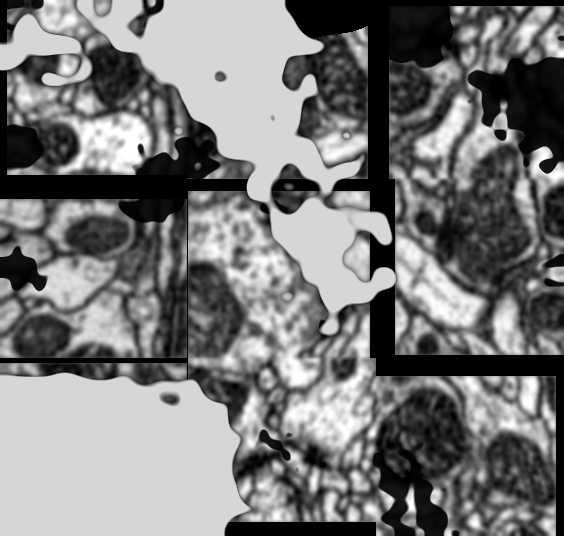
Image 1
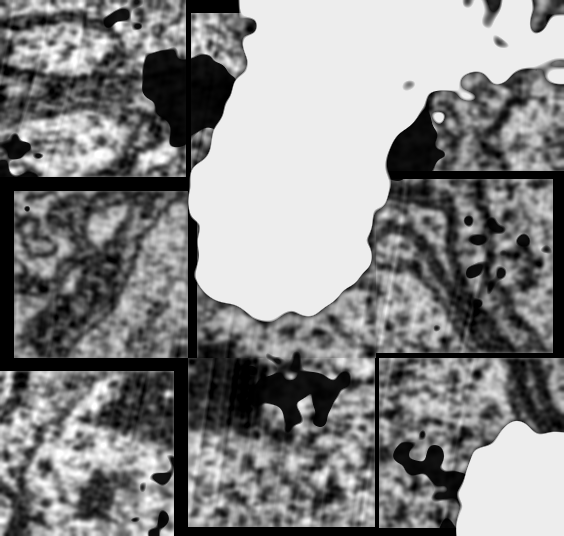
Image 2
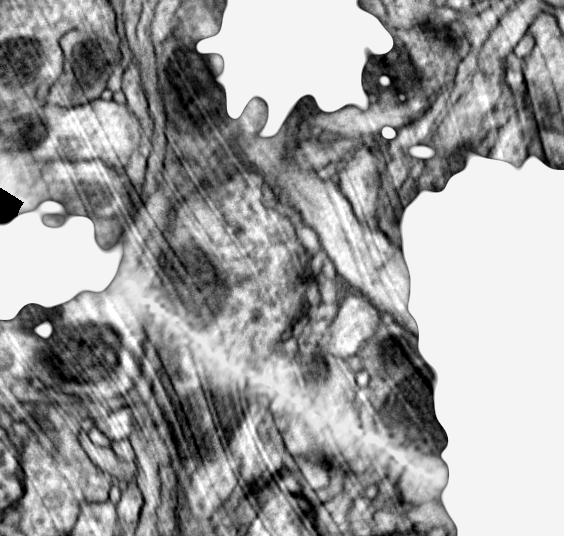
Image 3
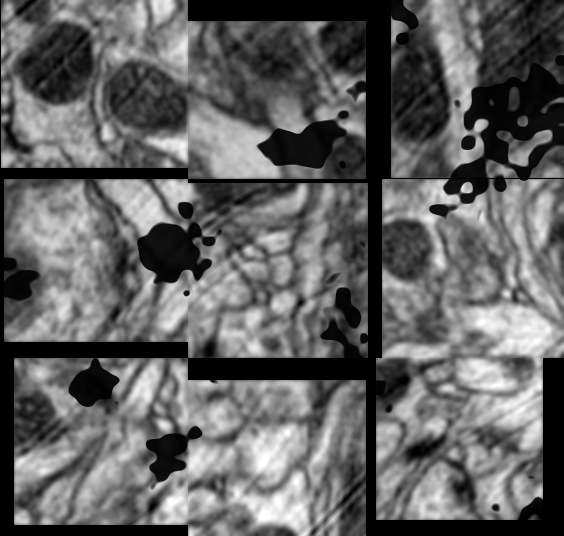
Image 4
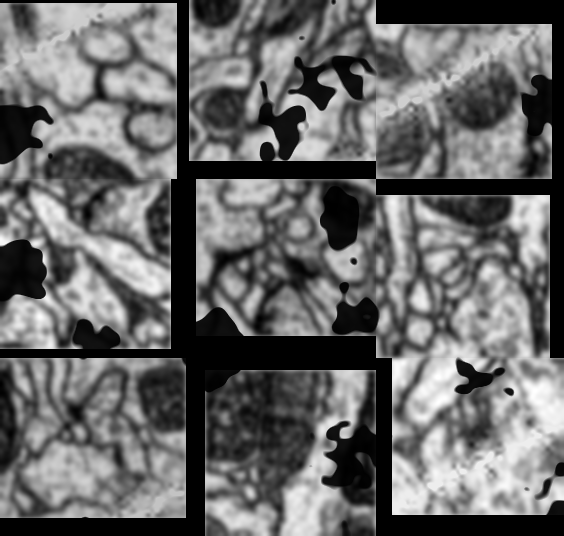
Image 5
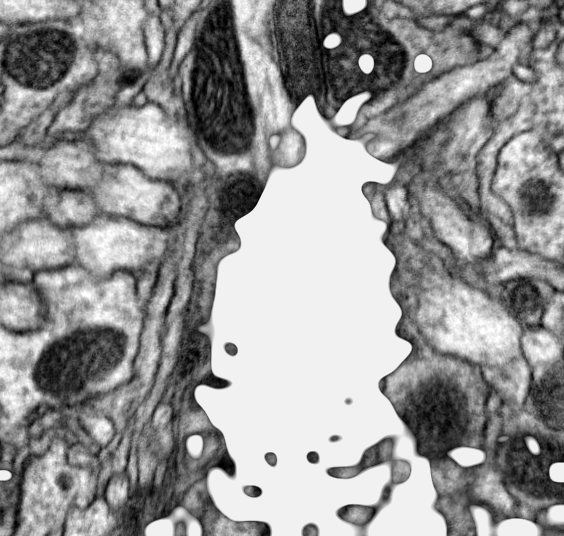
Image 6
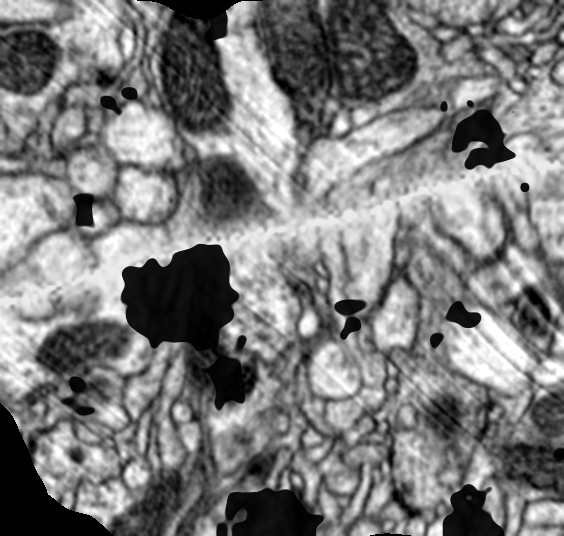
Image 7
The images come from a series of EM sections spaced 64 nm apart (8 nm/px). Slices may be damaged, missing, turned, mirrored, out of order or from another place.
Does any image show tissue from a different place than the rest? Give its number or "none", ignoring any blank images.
2

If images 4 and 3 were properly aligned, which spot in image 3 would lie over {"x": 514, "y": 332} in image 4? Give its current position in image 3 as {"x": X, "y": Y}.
{"x": 102, "y": 132}

